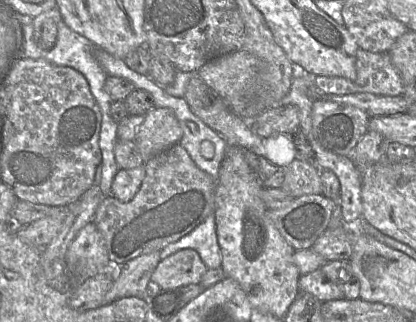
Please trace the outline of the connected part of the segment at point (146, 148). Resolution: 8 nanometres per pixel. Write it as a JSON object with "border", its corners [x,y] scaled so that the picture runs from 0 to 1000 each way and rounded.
{"border":[[[365,335],[346,357],[320,444],[346,503],[423,450],[438,429],[438,401],[404,335]]]}

